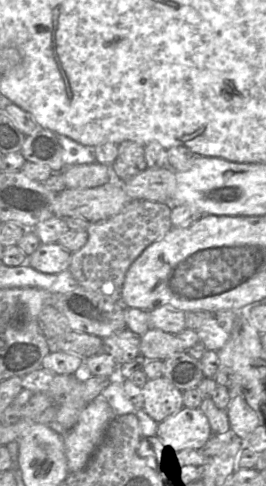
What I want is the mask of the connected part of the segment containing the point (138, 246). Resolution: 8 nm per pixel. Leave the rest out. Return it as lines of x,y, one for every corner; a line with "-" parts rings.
132,201
120,213
99,222
89,222
87,243
72,253
69,267
77,284
111,303
120,303
122,286
131,264
172,227
169,203

